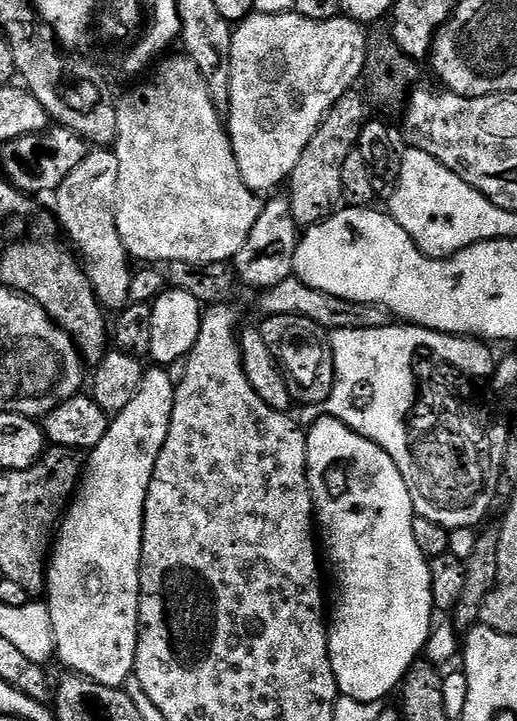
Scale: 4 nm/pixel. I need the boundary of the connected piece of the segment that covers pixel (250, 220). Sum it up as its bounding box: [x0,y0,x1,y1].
[114,54,265,264]

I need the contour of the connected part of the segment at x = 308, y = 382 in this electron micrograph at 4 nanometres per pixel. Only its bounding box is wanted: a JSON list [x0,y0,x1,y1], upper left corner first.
[259,314,336,405]

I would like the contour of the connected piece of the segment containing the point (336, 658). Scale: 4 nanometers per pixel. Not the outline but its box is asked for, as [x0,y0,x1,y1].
[306,416,434,704]

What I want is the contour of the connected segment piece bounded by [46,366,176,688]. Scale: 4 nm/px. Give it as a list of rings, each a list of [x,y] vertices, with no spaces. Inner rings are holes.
[[[152,366],[147,369],[142,378],[142,386],[138,386],[138,394],[134,394],[134,399],[126,405],[126,410],[122,410],[116,416],[111,417],[106,438],[98,442],[96,448],[91,449],[92,456],[82,468],[82,475],[76,490],[76,495],[72,497],[68,510],[64,514],[63,520],[58,525],[58,531],[54,537],[54,547],[50,553],[50,563],[48,566],[48,583],[46,585],[46,603],[48,613],[54,626],[54,638],[56,639],[57,661],[61,660],[65,664],[69,673],[77,676],[85,676],[102,686],[111,688],[124,688],[127,680],[133,679],[136,671],[136,647],[140,637],[140,559],[142,558],[142,530],[144,529],[144,507],[146,506],[146,494],[150,490],[152,475],[156,469],[156,459],[166,442],[166,434],[170,426],[170,418],[174,410],[174,398],[176,397],[176,384],[170,378],[168,368],[164,366]]]

